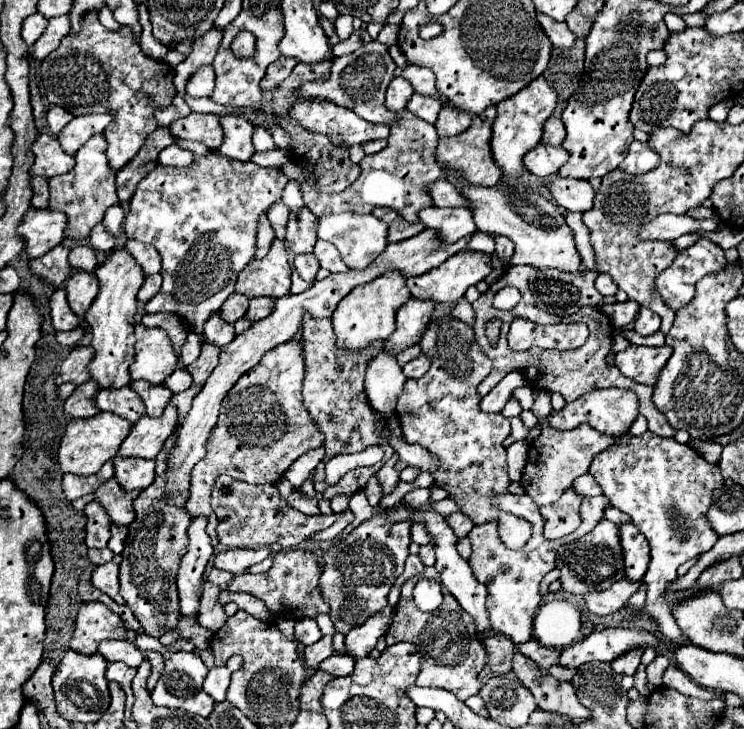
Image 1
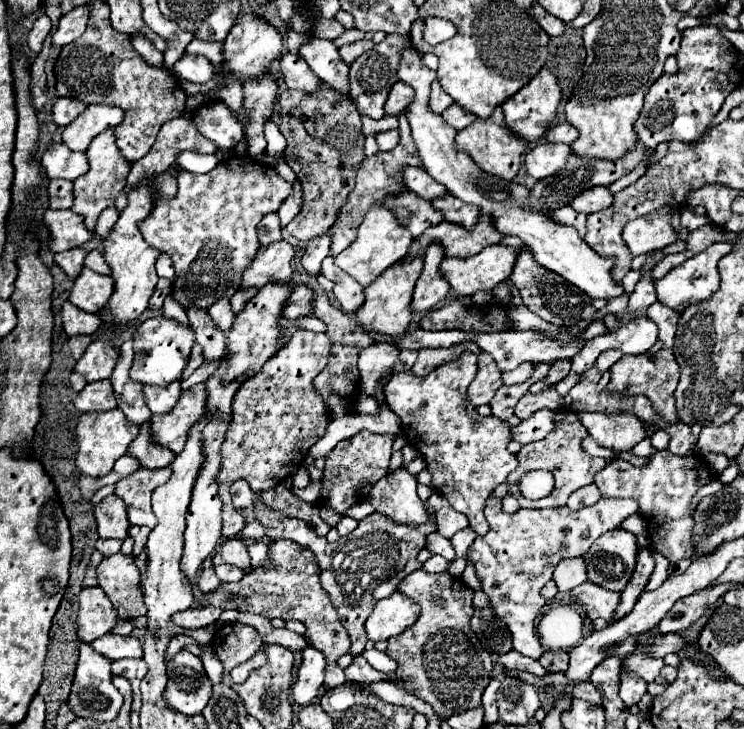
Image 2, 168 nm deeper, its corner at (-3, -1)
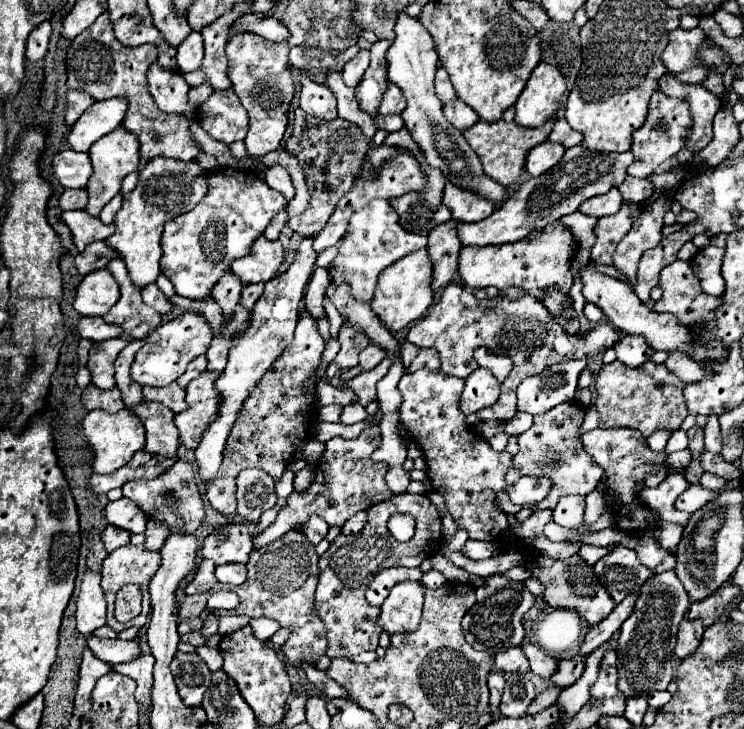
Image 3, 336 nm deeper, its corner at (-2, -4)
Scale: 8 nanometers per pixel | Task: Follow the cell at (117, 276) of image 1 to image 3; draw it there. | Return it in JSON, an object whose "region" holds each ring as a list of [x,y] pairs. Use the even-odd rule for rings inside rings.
{"region":[[[157,156],[145,164],[145,168],[139,174],[139,182],[133,192],[129,192],[123,198],[121,210],[115,214],[115,234],[107,240],[109,246],[113,246],[123,262],[127,264],[131,280],[145,288],[147,284],[155,282],[161,274],[159,260],[161,260],[161,234],[163,224],[169,222],[169,218],[175,218],[177,214],[193,210],[201,202],[201,198],[207,194],[207,170],[203,170],[195,160],[183,162],[175,158],[163,158]]]}

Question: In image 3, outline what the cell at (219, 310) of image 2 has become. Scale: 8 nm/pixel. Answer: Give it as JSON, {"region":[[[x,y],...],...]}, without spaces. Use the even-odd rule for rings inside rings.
{"region":[[[227,270],[223,274],[223,278],[219,278],[217,286],[213,286],[213,294],[211,296],[223,308],[225,316],[231,316],[233,308],[237,306],[237,302],[241,298],[241,290],[243,290],[241,280],[231,270]]]}

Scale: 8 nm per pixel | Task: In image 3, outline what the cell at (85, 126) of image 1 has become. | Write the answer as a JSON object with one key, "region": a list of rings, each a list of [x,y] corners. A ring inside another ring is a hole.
{"region":[[[109,98],[95,102],[81,114],[77,124],[71,128],[69,146],[77,152],[87,152],[93,142],[121,126],[125,112],[127,112],[125,98]]]}

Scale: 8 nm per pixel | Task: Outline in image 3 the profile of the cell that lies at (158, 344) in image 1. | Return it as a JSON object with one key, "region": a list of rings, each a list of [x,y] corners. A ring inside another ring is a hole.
{"region":[[[185,312],[165,322],[145,338],[145,346],[137,352],[135,362],[131,366],[131,378],[141,386],[169,386],[185,372],[187,364],[193,358],[205,354],[205,350],[211,344],[211,338],[213,338],[213,330],[205,322],[205,318],[201,318],[201,314]]]}

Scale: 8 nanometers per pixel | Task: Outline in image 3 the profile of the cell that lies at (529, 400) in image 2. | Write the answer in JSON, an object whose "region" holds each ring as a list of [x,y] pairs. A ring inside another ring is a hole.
{"region":[[[517,412],[515,414],[515,418],[511,418],[507,424],[505,424],[505,434],[509,434],[509,436],[519,436],[519,434],[523,434],[527,428],[531,428],[531,424],[533,424],[533,416],[529,416],[529,414],[523,414],[523,412]]]}

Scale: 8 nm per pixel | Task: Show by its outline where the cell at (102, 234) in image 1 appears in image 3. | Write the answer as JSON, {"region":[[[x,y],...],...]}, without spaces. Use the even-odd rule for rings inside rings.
{"region":[[[117,194],[115,198],[111,198],[111,200],[105,204],[105,208],[103,208],[101,214],[99,214],[99,218],[101,218],[103,224],[111,224],[111,222],[113,222],[113,216],[115,216],[117,210],[121,208],[121,200],[123,200],[123,196]]]}

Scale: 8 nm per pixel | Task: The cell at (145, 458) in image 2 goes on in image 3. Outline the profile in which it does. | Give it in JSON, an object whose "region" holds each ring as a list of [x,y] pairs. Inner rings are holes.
{"region":[[[139,402],[139,406],[131,408],[143,422],[147,430],[145,450],[151,454],[175,456],[179,448],[179,434],[173,422],[173,412],[159,402]]]}

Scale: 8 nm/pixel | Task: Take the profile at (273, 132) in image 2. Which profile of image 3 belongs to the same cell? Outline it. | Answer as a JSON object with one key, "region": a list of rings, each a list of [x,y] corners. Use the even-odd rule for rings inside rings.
{"region":[[[271,166],[271,168],[267,168],[267,170],[265,170],[265,182],[267,182],[273,190],[281,192],[281,194],[285,196],[285,202],[291,202],[291,200],[293,200],[295,188],[293,188],[291,178],[289,178],[289,174],[287,174],[285,168],[281,168],[281,166]]]}

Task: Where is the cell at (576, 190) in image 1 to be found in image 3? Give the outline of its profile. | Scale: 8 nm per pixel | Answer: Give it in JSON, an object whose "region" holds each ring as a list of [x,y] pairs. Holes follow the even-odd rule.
{"region":[[[617,188],[609,190],[607,194],[603,196],[595,196],[595,198],[589,198],[585,200],[581,206],[579,206],[579,212],[587,214],[587,216],[595,216],[595,218],[603,218],[603,216],[611,216],[615,212],[619,212],[623,204],[623,196]]]}

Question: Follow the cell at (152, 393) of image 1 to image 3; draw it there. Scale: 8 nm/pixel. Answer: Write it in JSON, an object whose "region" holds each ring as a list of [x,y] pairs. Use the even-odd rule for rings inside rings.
{"region":[[[173,382],[171,386],[165,386],[165,388],[153,388],[153,386],[145,386],[143,388],[143,394],[145,394],[145,400],[151,402],[151,400],[157,400],[161,404],[165,404],[167,408],[171,408],[175,414],[187,410],[187,402],[185,402],[185,390]]]}

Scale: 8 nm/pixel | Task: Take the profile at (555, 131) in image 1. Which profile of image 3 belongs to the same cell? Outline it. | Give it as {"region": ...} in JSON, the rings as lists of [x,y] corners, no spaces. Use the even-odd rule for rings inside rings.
{"region":[[[563,118],[563,120],[557,120],[557,122],[555,122],[553,132],[549,134],[549,140],[551,140],[551,142],[559,142],[559,144],[563,144],[565,148],[571,148],[571,146],[577,146],[577,144],[583,142],[583,134],[575,132],[575,130],[567,124],[567,120]]]}

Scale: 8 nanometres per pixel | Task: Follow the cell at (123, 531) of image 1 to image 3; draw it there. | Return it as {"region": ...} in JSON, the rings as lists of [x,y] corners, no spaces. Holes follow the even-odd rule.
{"region":[[[149,522],[147,524],[147,530],[145,530],[145,536],[147,536],[147,542],[145,546],[149,550],[161,550],[161,546],[165,544],[165,538],[169,536],[169,528],[163,524],[163,522]]]}

